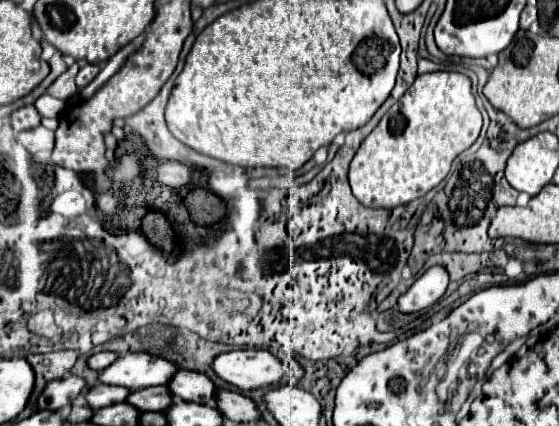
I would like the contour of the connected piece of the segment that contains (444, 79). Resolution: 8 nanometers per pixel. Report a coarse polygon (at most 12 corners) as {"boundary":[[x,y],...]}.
{"boundary":[[420,74],[350,162],[364,206],[446,178],[482,128],[470,78]]}

